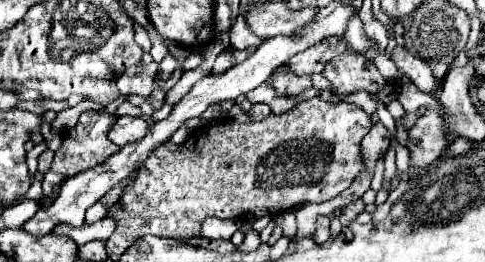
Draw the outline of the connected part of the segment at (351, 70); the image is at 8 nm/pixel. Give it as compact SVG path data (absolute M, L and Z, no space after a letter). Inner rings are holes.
M348 53L346 57L334 59L326 65L322 75L334 85L334 95L348 95L356 89L376 93L386 81L372 61L364 59L358 53Z

